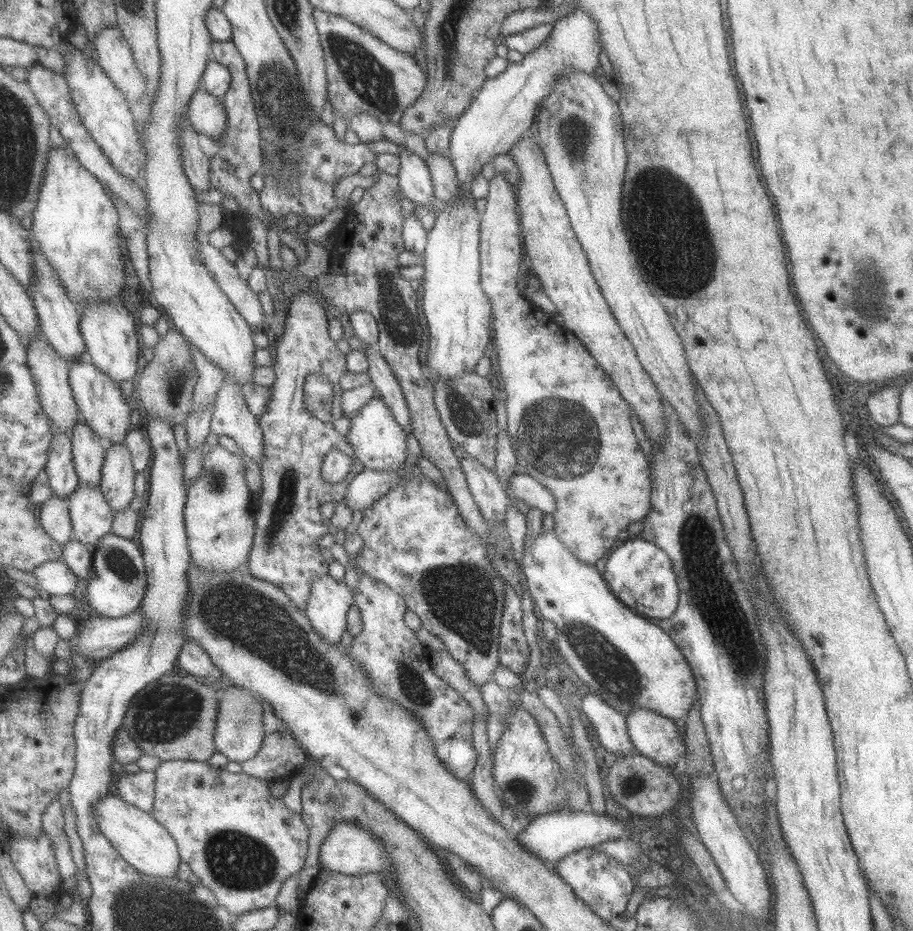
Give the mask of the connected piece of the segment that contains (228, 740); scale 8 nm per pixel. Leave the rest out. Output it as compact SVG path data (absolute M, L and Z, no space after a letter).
M232 685L220 695L220 718L215 735L217 752L224 755L228 761L243 763L257 757L265 744L265 724L263 724L262 697L249 689Z

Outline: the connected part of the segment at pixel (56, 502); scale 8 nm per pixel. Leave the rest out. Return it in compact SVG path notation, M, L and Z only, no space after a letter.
M53 495L47 502L40 504L41 525L57 542L63 546L74 538L72 516L68 501Z

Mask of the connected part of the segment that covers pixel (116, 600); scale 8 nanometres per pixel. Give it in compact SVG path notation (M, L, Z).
M111 532L96 544L93 562L94 573L86 580L88 605L109 618L127 617L139 611L148 591L148 572L142 547Z

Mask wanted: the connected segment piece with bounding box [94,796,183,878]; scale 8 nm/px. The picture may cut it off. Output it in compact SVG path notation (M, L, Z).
M105 796L96 804L95 814L99 830L109 839L113 847L131 864L146 875L179 877L178 870L183 860L179 845L164 824L142 808L122 800L118 796Z

